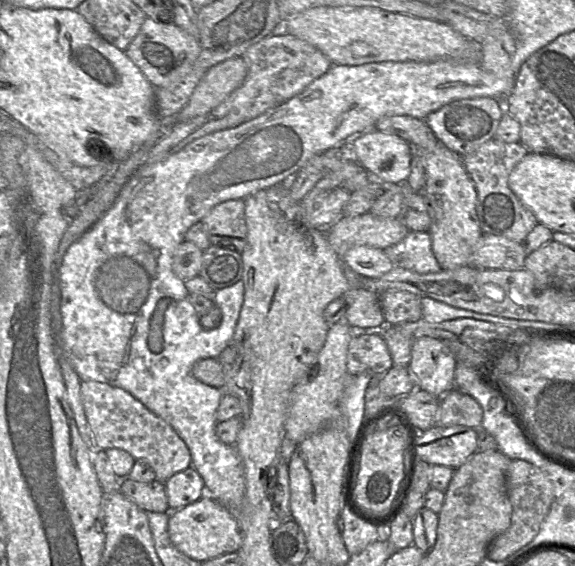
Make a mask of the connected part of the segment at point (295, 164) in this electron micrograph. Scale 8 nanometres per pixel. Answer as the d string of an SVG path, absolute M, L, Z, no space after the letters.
M442 59L434 62L395 62L385 61L379 63L367 63L362 65L333 65L321 77L314 80L300 93L283 104L270 109L248 122L236 128L222 130L203 136L189 143L179 152L167 159L143 164L139 167L123 185L112 207L102 218L88 230L80 239L72 243L65 252L58 270L59 286L61 290L60 313L62 317L62 349L77 373L81 381L97 381L121 388L129 392L137 400L142 402L148 409L164 419L180 436L187 445L191 455L191 466L201 475L206 492L215 500L226 506L229 510L237 510L242 507L245 498L245 473L241 457L234 444L228 445L220 441L216 434L216 411L223 397L220 389L204 384L193 377L191 369L193 364L200 359L217 358L233 339L238 322L241 307L244 301L245 287L242 281L216 290L213 302L222 313L220 325L215 329L204 329L200 324L200 316L188 300L188 291L185 282L173 271L173 255L177 246L184 241L187 230L194 224L200 222L210 210L219 203L228 200L246 199L259 190L278 185L282 181L292 178L305 164L316 154L338 147L350 141L357 135L373 130L376 122L385 116L411 116L426 119L428 114L434 112L444 105L461 99L479 97L492 97L503 103L505 98L511 94L515 84L513 78L500 79L482 69L478 62L460 62L451 59Z

